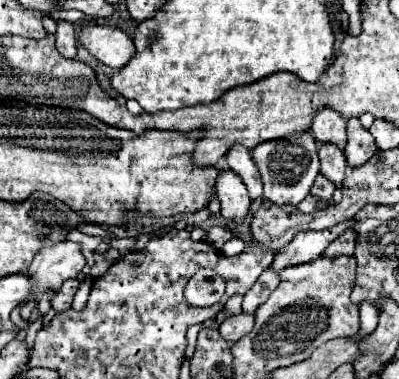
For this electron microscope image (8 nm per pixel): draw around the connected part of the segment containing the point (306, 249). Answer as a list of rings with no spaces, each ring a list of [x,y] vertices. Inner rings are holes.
[[[344,221],[336,227],[324,229],[324,231],[304,231],[298,233],[284,249],[274,253],[274,261],[270,265],[272,271],[282,271],[286,267],[292,265],[302,265],[308,261],[314,261],[322,255],[322,251],[338,237],[342,235],[346,229],[350,229],[354,225],[354,221]]]

